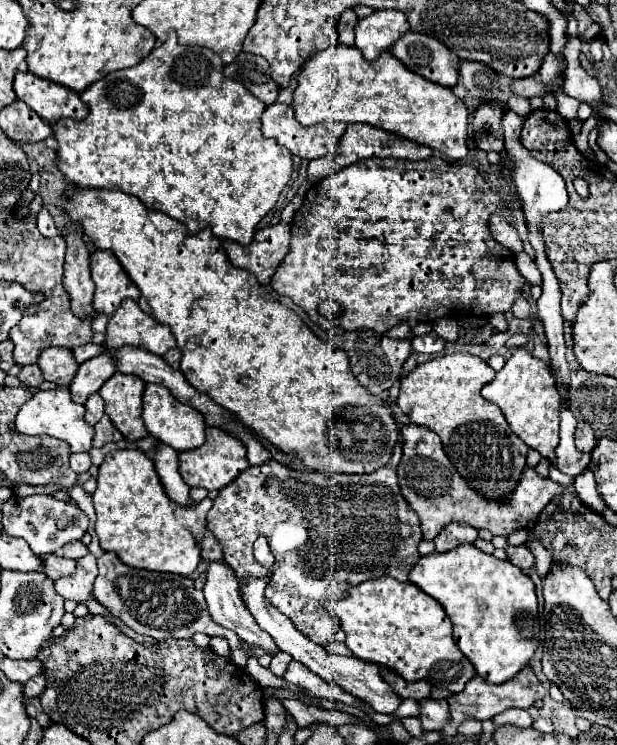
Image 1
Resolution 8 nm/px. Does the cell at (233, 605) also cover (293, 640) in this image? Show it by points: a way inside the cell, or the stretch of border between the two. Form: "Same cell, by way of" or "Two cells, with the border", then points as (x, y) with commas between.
Two cells, with the border (241, 585), (241, 596), (248, 611), (250, 611), (256, 623), (260, 626), (260, 629), (263, 629), (272, 637), (279, 650)

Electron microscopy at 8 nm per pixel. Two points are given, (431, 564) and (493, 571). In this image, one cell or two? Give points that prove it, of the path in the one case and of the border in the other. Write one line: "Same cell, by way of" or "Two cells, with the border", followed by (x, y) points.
Same cell, by way of (465, 560), (472, 572)

